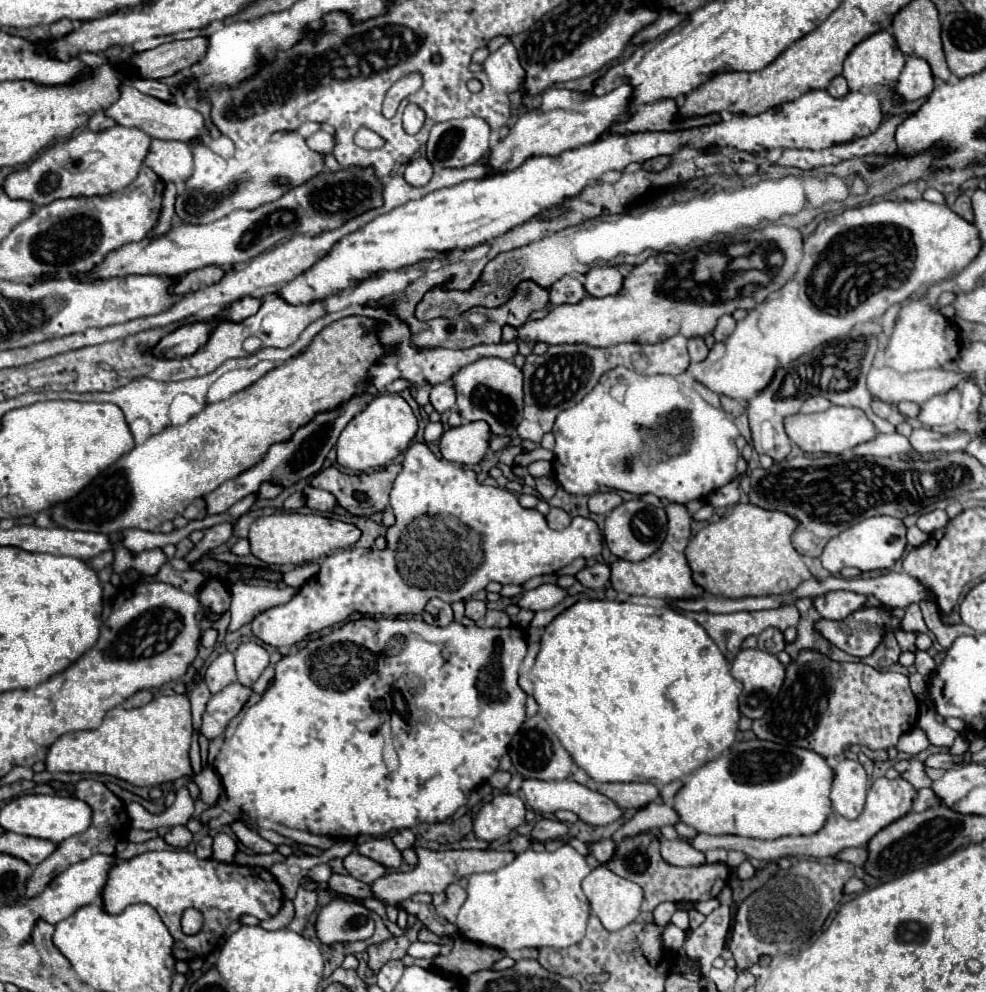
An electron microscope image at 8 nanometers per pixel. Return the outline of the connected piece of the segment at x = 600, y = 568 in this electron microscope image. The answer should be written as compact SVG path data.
M595 563L595 565L591 565L591 567L585 567L585 569L581 569L579 573L577 573L577 579L585 585L585 587L589 587L589 589L603 589L605 585L607 585L607 581L609 581L609 565L605 565L605 563Z

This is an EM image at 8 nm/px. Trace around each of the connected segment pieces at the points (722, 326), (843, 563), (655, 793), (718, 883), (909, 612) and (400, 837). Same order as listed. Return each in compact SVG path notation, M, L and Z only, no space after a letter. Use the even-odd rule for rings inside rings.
M723 315L721 319L719 319L719 323L717 323L717 327L715 327L715 331L713 331L713 337L715 337L715 341L723 341L725 337L729 337L731 333L733 333L733 329L735 329L735 319L731 317L731 315Z
M871 517L865 519L853 527L849 527L845 533L833 537L823 555L821 555L821 563L827 571L831 573L839 573L843 567L857 567L861 571L875 571L875 569L891 569L895 565L895 561L901 559L907 539L905 539L905 525L901 519L895 517Z
M597 783L595 787L621 809L639 809L659 799L659 789L651 783Z
M639 833L633 837L621 839L615 855L607 863L599 863L597 859L587 859L587 863L591 867L605 865L607 869L617 873L619 877L625 877L625 879L641 885L641 889L645 891L643 911L653 911L663 901L699 903L699 901L713 899L723 891L723 887L727 885L729 875L731 875L725 863L705 863L699 867L675 867L675 865L665 863L661 853L659 853L659 839L651 833Z
M913 603L905 609L905 617L903 617L899 629L913 631L913 633L917 633L917 631L927 633L927 627L925 627L925 621L923 621L923 615L921 615L921 607L917 603Z
M401 829L401 831L397 831L397 833L391 837L391 841L397 845L399 851L403 851L403 849L409 849L409 847L415 845L415 835L413 835L411 829Z

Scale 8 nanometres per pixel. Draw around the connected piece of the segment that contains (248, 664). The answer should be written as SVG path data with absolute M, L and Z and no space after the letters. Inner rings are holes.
M241 643L237 647L235 667L237 667L237 679L241 685L251 687L267 665L269 665L269 653L259 643Z

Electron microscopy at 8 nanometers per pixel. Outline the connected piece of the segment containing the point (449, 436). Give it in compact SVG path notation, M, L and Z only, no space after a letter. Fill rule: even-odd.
M485 421L465 423L461 427L451 427L439 439L439 451L443 459L459 465L475 465L483 459L489 447L489 425Z

